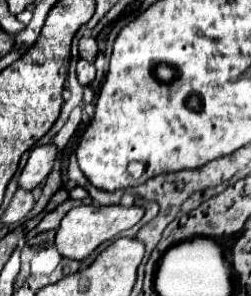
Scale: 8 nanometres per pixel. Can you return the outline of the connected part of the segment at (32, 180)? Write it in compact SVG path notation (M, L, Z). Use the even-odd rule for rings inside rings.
M53 143L35 147L31 151L31 157L29 157L21 177L19 177L19 187L27 187L31 191L41 181L45 181L55 165L55 157L57 157L57 145L53 145Z

